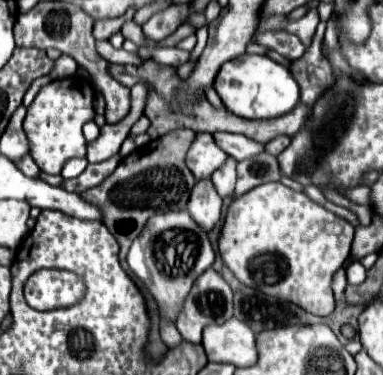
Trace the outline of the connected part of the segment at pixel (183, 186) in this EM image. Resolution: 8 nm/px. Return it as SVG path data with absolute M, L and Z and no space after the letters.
M172 129L160 139L154 139L148 145L138 147L134 153L126 157L126 161L122 159L116 171L110 177L106 177L98 187L92 187L82 193L86 201L96 203L104 211L104 223L120 245L120 257L128 253L130 243L138 237L146 219L150 219L154 211L166 213L186 209L196 179L188 171L184 159L194 139L196 131L192 129Z

